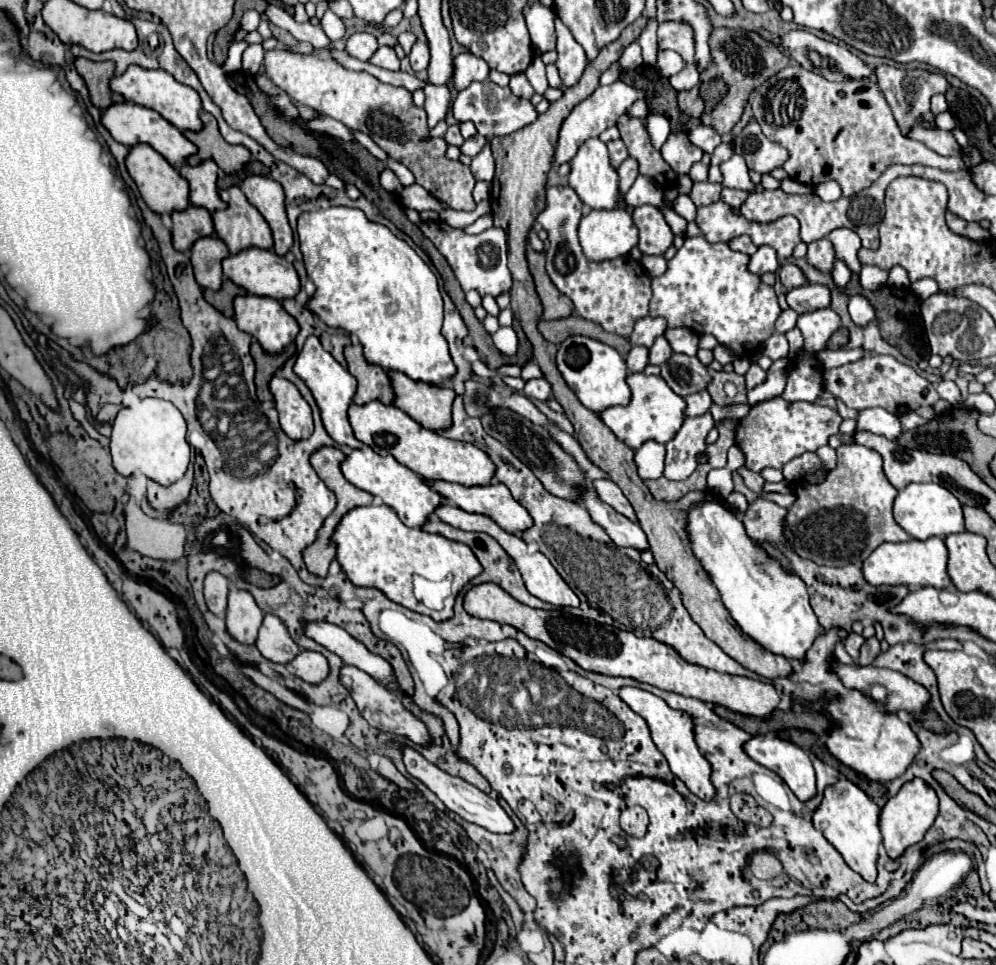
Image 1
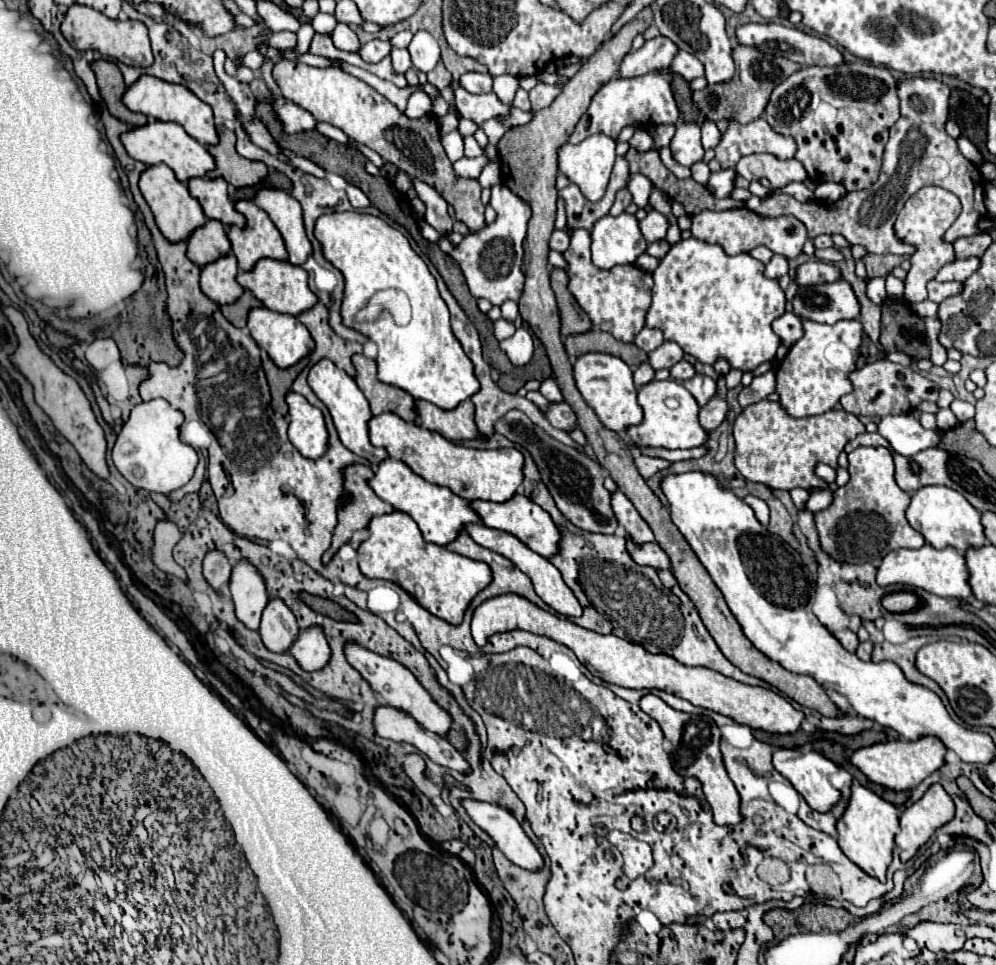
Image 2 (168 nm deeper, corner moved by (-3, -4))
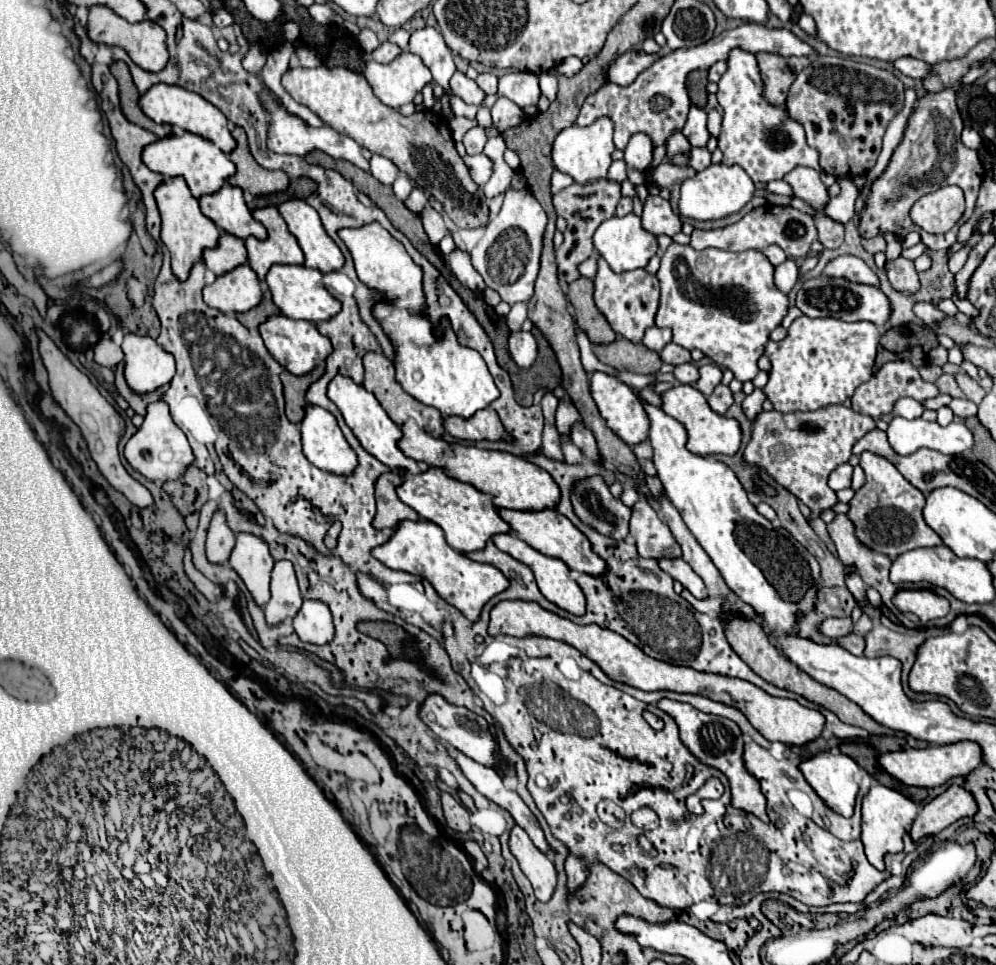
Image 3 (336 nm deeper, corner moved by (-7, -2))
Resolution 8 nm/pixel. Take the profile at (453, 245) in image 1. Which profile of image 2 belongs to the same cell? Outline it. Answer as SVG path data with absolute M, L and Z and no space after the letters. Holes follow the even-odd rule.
M497 183L491 191L491 205L493 209L497 209L497 219L491 225L487 225L479 233L465 235L461 245L457 247L453 247L447 237L443 237L439 241L439 247L443 253L451 255L459 263L473 297L485 297L493 305L503 305L507 299L519 301L523 293L523 241L527 233L527 223L531 219L531 207L501 183Z

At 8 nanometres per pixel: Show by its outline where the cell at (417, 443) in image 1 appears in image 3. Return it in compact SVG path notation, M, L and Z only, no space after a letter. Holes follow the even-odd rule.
M407 419L407 423L401 425L401 439L397 447L417 463L427 463L429 467L439 467L447 471L453 479L459 479L463 483L473 485L475 489L487 493L493 497L495 507L507 507L515 511L527 511L527 509L553 509L559 503L559 487L553 483L551 475L543 471L541 467L535 467L523 457L517 457L513 453L505 451L487 451L479 447L463 447L463 445L451 445L441 437L433 437L425 433L413 419Z

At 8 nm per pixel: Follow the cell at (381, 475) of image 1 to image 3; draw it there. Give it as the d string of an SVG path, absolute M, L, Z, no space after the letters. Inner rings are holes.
M429 467L417 475L405 473L403 483L397 487L397 495L405 505L415 509L419 517L439 525L447 543L461 553L483 549L495 533L509 531L509 525L497 515L497 509L491 503L491 495L477 491L473 485L447 477L445 471L437 467Z

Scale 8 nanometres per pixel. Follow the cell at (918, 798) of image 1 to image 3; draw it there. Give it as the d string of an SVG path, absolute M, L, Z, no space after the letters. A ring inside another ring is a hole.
M951 785L945 793L925 803L911 827L911 839L917 843L925 835L935 835L955 823L961 817L973 817L977 813L975 799L959 785Z

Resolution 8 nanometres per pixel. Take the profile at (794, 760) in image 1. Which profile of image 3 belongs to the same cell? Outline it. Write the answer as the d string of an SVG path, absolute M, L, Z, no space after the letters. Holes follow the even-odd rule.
M823 751L823 753L817 753L815 757L809 757L809 759L803 759L799 763L799 771L803 773L805 781L813 787L813 791L823 799L823 803L833 809L835 813L843 815L843 817L851 817L853 815L853 807L855 807L855 795L859 791L859 781L857 781L857 773L859 773L859 765L839 753L839 751Z

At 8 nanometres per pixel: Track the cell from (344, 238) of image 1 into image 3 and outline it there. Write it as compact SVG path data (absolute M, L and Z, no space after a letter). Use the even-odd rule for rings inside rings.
M379 223L339 229L339 237L353 257L359 281L381 295L373 305L373 315L393 343L397 383L417 401L439 409L443 415L457 415L463 419L471 417L479 409L485 409L493 399L497 399L499 391L483 357L455 339L447 317L433 321L427 315L423 269L411 259L411 255L407 255L403 243ZM435 325L441 327L441 335L435 335Z

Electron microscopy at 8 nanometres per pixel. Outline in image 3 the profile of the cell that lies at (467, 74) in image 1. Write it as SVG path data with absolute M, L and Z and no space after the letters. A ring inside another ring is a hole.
M479 73L475 83L487 93L487 95L495 95L497 93L497 77L493 73Z

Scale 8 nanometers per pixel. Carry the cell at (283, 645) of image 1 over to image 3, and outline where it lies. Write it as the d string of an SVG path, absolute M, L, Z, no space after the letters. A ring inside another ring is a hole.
M277 561L271 573L271 599L265 605L267 625L279 625L285 619L293 619L301 609L301 593L295 579L291 561Z

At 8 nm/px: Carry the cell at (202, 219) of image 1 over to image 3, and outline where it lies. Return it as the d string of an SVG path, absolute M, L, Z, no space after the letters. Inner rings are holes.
M221 233L217 247L203 251L203 261L215 275L223 275L237 265L247 263L245 243L241 239L235 239L235 235Z

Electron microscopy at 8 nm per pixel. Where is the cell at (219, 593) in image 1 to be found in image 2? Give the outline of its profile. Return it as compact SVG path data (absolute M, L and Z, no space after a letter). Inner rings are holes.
M213 549L205 555L203 559L203 577L217 589L221 591L221 587L225 583L229 583L229 577L231 577L231 563L229 559L225 557L225 553Z

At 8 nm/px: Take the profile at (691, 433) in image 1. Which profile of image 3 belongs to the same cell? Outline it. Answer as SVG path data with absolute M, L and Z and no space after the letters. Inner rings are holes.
M721 383L721 385L715 387L715 391L713 391L711 397L707 399L707 403L709 403L709 407L711 407L715 413L725 415L727 409L733 405L733 393L731 393L731 389L729 389L727 385Z

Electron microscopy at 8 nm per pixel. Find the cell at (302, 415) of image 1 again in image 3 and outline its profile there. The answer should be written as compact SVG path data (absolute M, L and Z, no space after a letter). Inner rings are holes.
M307 405L305 407L305 417L301 421L301 443L303 443L303 453L305 457L319 469L337 473L337 475L351 475L355 465L357 465L357 455L345 441L337 419L323 407L317 405Z

